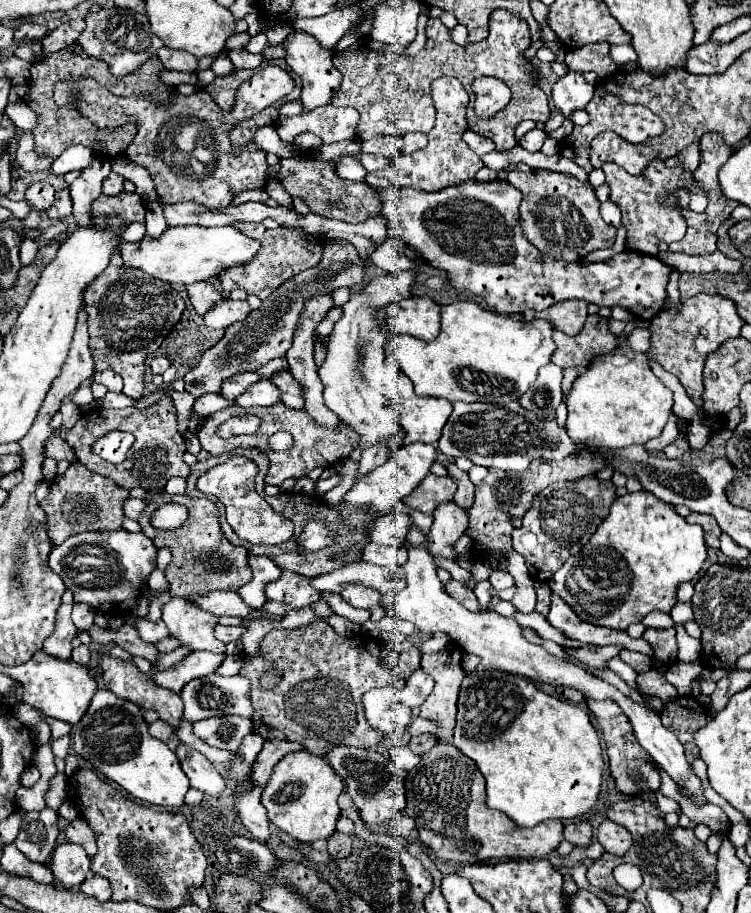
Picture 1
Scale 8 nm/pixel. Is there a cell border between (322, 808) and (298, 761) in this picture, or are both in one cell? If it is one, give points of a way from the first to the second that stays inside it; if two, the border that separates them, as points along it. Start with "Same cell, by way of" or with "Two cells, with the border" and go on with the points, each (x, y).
Same cell, by way of (312, 787)

